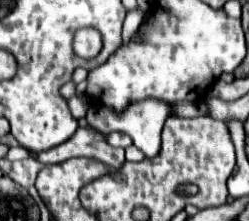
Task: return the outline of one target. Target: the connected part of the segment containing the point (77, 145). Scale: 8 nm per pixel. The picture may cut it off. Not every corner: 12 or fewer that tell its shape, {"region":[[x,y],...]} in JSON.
{"region":[[94,127],[78,131],[62,145],[38,153],[44,165],[86,157],[122,167],[124,149],[112,147]]}

